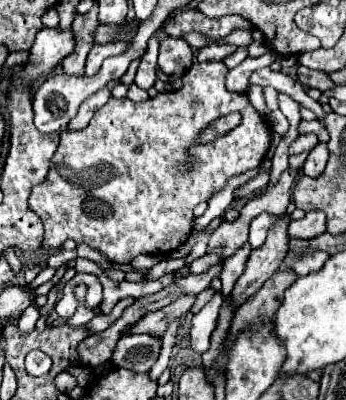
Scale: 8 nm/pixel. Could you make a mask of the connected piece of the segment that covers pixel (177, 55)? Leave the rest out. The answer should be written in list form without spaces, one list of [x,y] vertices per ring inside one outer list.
[[[168,36],[160,42],[158,66],[166,76],[184,74],[192,68],[192,64],[194,64],[194,52],[184,38]]]

